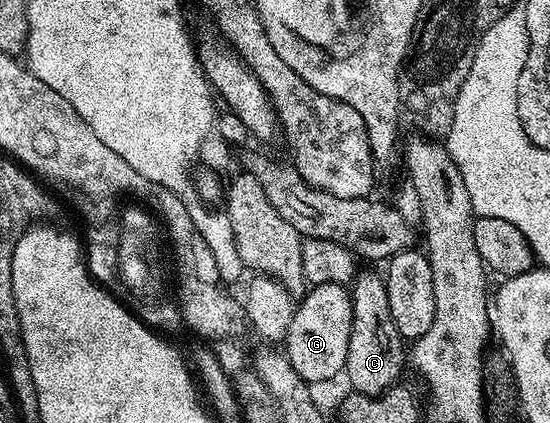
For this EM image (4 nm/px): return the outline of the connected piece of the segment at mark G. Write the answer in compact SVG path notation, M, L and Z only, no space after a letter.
M330 283L310 286L305 298L296 304L293 320L283 340L283 353L291 365L295 365L295 373L299 373L306 383L325 383L344 372L352 320L353 297L348 286Z

